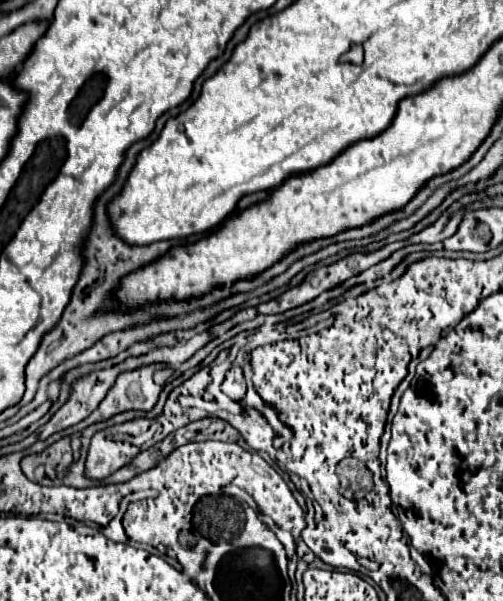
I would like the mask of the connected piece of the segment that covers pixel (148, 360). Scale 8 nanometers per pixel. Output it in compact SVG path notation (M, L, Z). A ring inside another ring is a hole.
M205 331L199 337L193 337L193 339L185 341L185 343L177 343L171 349L155 349L155 351L143 355L143 361L145 361L145 365L153 365L153 363L165 363L165 365L169 365L169 363L183 363L183 361L191 359L211 339L213 339L211 333Z

